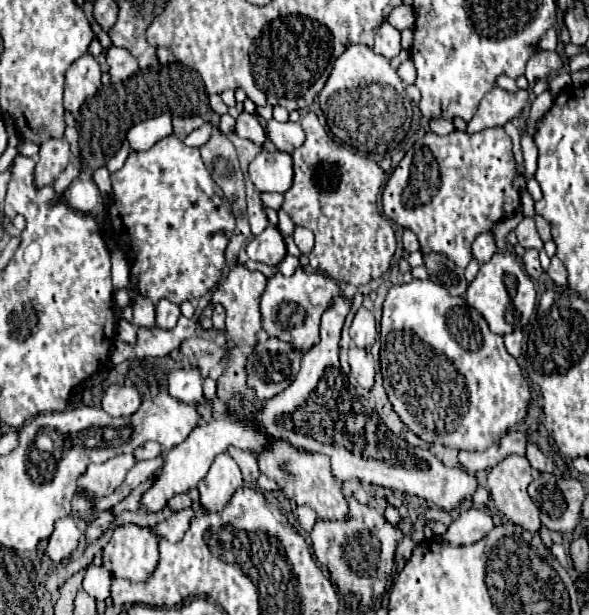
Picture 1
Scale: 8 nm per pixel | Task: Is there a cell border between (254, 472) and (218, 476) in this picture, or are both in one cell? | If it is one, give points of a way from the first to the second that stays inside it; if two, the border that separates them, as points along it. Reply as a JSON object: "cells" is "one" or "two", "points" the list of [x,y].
{"cells":"two","points":[[227,453],[230,454],[232,458],[234,458],[236,464],[238,464],[238,466],[240,467],[240,470],[243,474],[243,481],[245,484]]}

